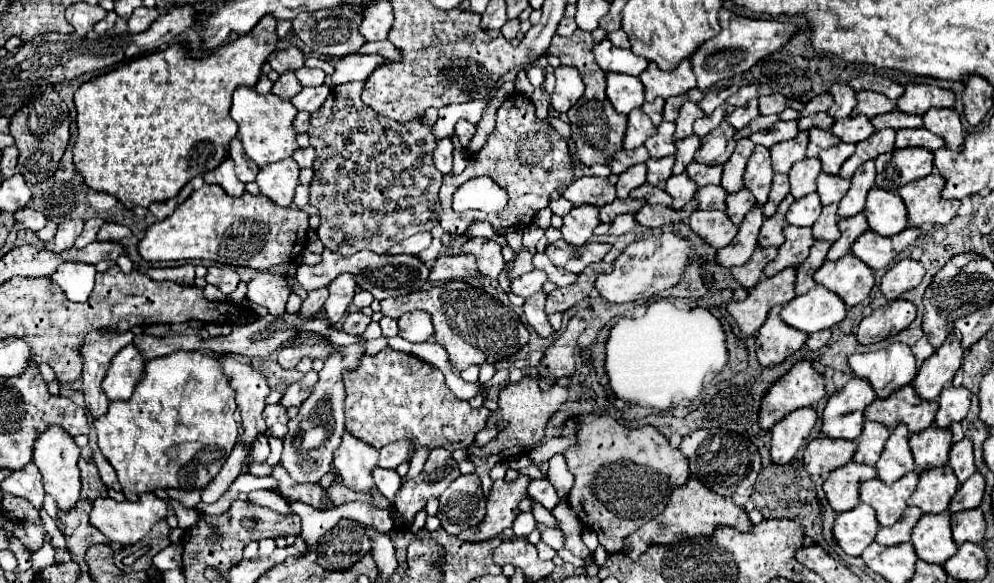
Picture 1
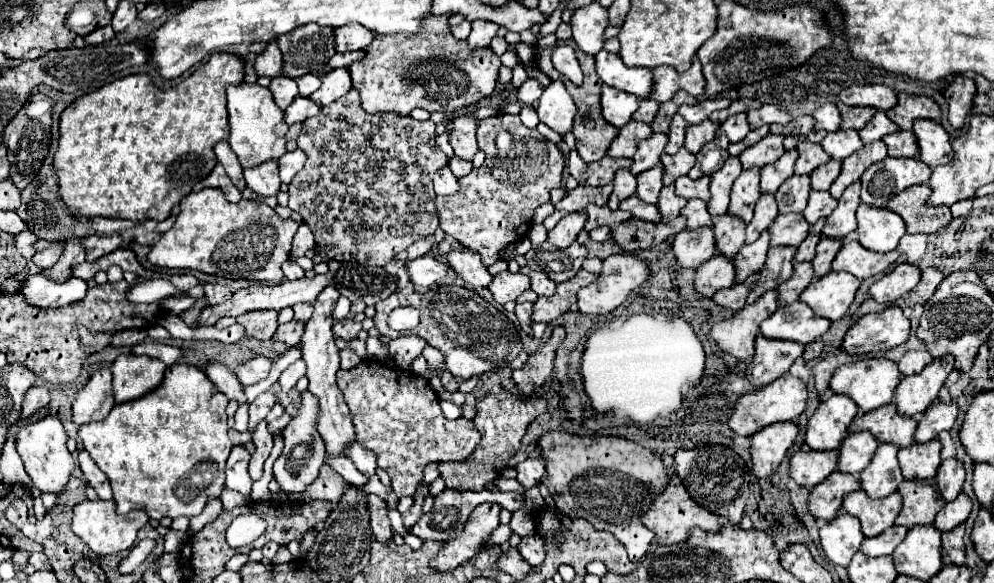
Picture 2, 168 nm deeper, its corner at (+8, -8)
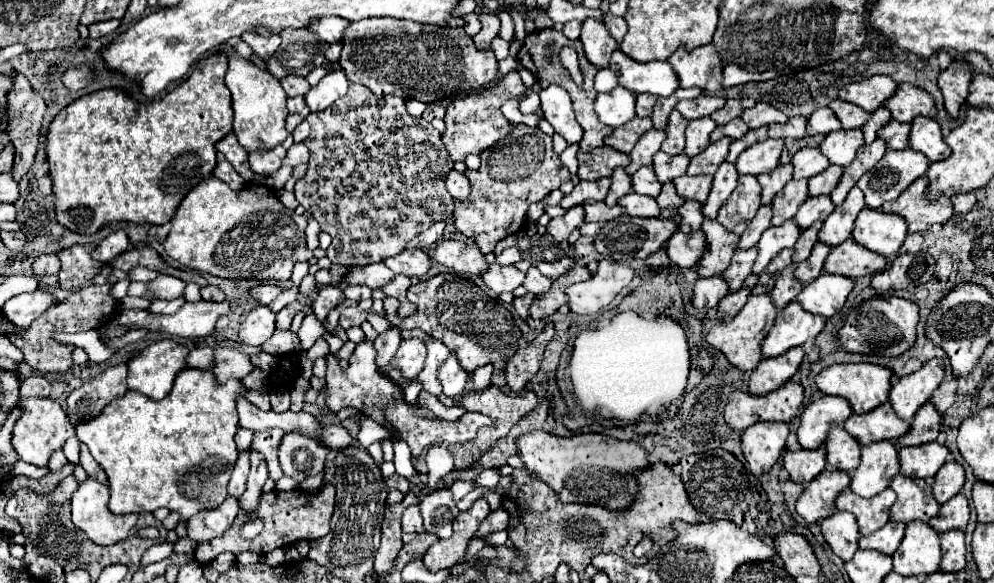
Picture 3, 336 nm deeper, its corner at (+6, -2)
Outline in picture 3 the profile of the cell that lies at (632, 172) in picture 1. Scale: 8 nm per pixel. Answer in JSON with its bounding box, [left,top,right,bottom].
[606,168,632,206]

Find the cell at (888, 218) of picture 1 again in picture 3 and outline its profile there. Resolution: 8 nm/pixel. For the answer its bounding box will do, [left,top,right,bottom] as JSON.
[852,208,908,258]

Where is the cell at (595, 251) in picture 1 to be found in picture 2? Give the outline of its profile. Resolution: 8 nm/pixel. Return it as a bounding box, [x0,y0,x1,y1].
[526,242,588,282]

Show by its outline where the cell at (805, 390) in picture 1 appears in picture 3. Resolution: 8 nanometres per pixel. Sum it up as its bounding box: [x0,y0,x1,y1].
[724,382,804,432]

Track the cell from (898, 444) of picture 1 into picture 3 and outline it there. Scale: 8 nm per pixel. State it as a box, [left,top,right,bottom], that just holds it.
[850,442,900,498]

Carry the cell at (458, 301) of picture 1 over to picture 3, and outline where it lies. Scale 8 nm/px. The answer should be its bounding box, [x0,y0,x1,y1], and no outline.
[384,274,522,372]

